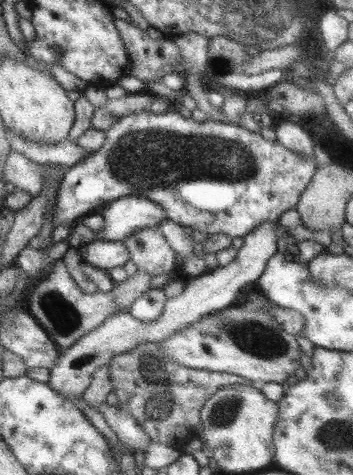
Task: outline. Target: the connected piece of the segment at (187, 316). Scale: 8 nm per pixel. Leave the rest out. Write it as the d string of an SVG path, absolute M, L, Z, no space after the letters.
M263 222L253 228L251 232L242 237L243 245L236 250L234 260L231 260L225 267L216 267L191 278L191 281L187 280L181 293L166 299L163 311L155 320L141 322L133 318L128 311L111 313L99 326L92 328L72 346L62 350L61 356L57 357L55 364L49 369L47 386L67 400L71 400L71 397L82 394L89 386L93 372L97 370L97 367L105 365L111 356L137 349L145 342L158 344L169 338L171 334L180 332L187 325L191 325L199 317L230 307L235 300L235 295L245 284L255 285L267 265L267 260L277 252L276 231L278 228L277 222Z

